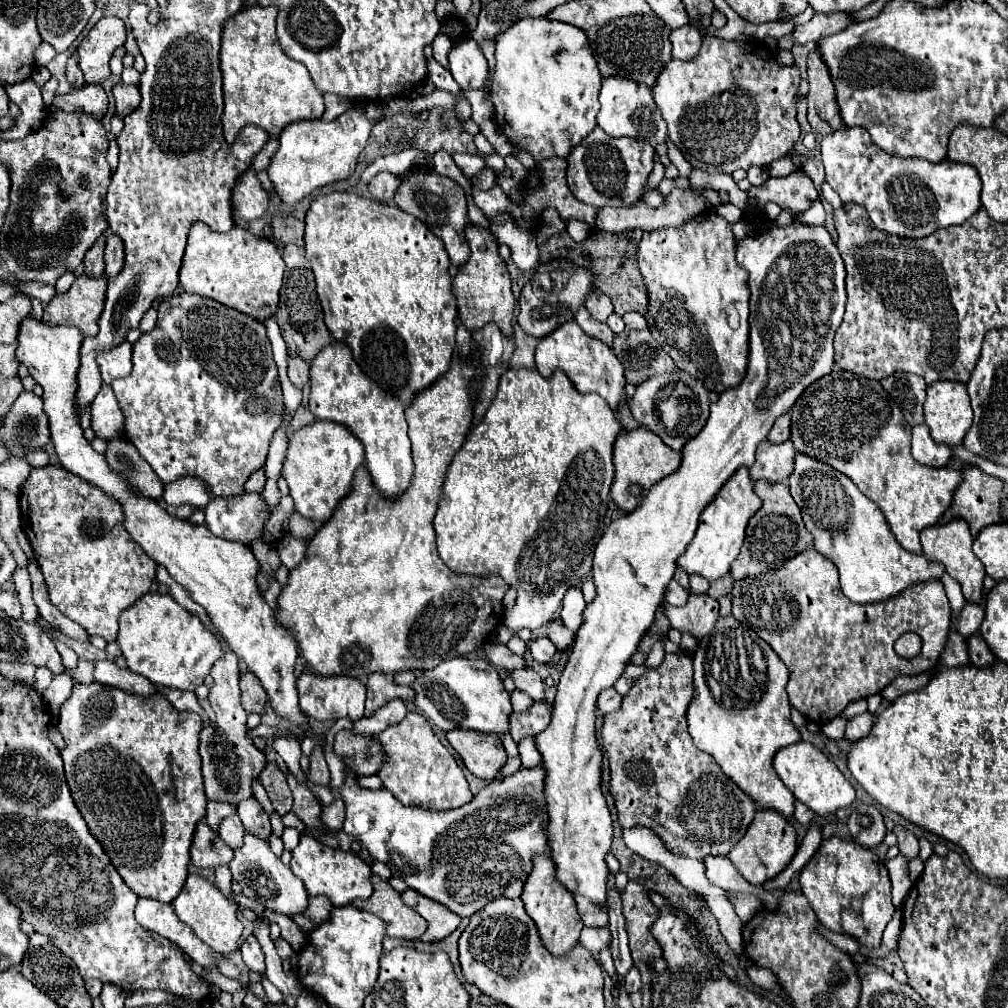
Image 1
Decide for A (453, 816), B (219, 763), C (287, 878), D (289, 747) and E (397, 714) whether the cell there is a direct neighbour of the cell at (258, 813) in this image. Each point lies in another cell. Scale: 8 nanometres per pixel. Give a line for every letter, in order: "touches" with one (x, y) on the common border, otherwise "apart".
A: apart
B: touches (244, 800)
C: touches (257, 836)
D: apart
E: apart

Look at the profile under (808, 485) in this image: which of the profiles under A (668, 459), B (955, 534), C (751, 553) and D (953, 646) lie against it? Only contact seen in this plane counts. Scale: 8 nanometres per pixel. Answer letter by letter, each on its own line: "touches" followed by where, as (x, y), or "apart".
A: apart
B: touches (935, 560)
C: touches (800, 513)
D: apart

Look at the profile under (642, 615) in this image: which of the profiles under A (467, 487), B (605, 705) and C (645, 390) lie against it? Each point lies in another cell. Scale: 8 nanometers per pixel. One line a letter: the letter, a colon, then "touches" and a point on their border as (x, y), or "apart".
A: touches (594, 550)
B: touches (599, 694)
C: touches (700, 430)

